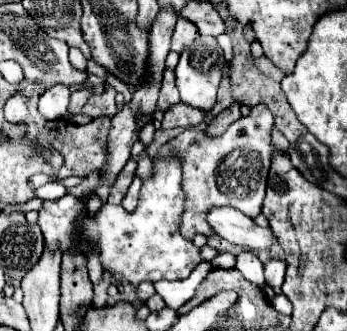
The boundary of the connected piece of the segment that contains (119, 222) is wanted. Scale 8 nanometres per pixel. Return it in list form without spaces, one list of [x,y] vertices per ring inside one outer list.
[[[177,151],[169,155],[155,153],[153,173],[143,181],[139,193],[139,205],[133,213],[127,213],[121,205],[105,203],[95,217],[89,217],[85,203],[73,195],[65,195],[55,201],[45,201],[39,211],[39,227],[45,237],[45,245],[53,253],[65,255],[67,251],[83,249],[85,257],[99,255],[101,267],[117,275],[131,285],[143,281],[155,283],[159,279],[187,279],[191,271],[201,263],[199,249],[181,235],[179,223],[185,213],[185,193],[181,187],[181,157]]]

